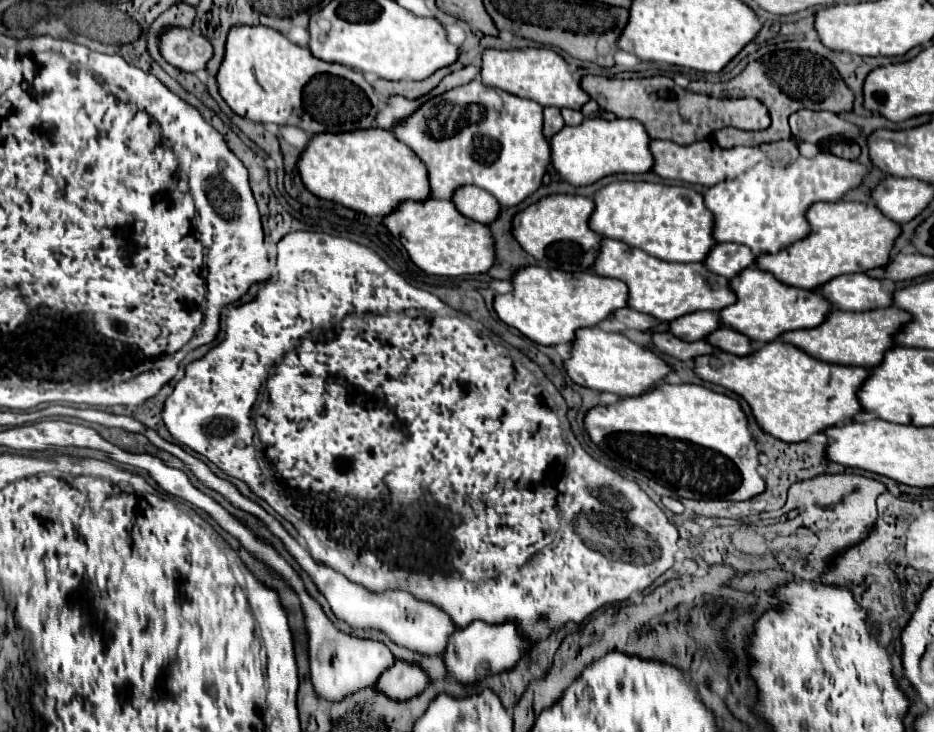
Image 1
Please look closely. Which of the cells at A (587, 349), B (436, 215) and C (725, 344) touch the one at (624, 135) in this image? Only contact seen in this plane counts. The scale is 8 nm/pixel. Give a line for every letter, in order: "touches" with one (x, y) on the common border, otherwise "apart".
A: apart
B: apart
C: apart

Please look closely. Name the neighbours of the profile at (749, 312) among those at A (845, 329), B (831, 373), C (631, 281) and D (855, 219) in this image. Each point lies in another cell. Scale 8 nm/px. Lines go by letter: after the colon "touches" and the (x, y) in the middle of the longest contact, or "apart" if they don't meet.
A: touches (806, 327)
B: touches (768, 341)
C: touches (732, 294)
D: touches (781, 281)

